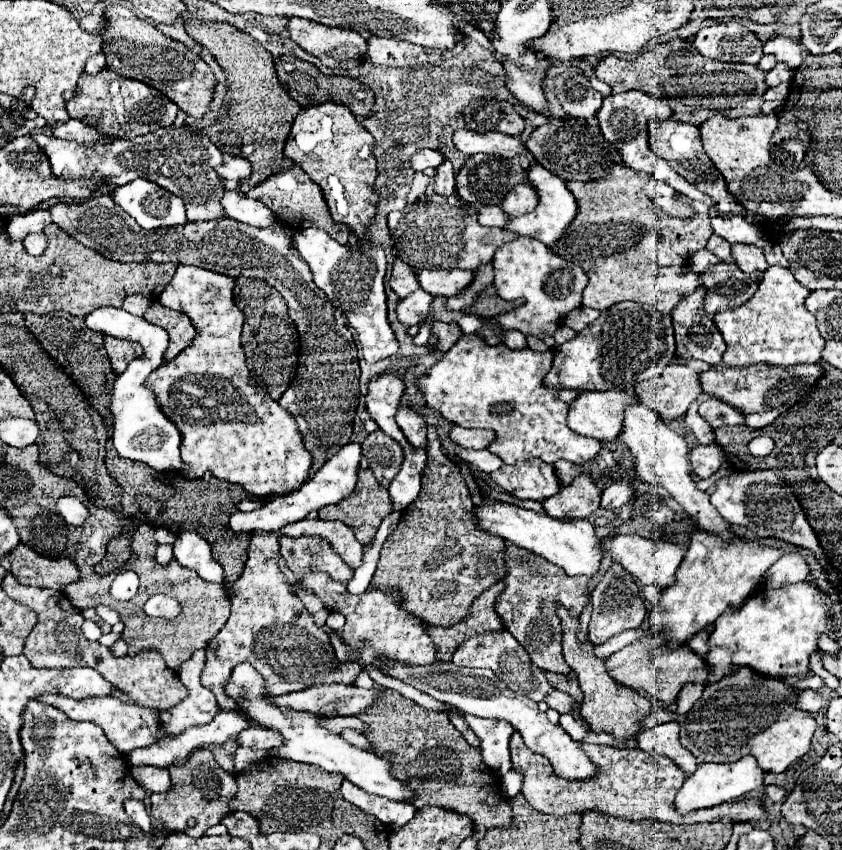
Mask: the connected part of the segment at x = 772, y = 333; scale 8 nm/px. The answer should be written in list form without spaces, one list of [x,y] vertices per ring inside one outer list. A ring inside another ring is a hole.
[[[768,266],[768,272],[764,272],[764,280],[760,280],[752,300],[736,310],[718,312],[714,316],[714,322],[728,346],[724,352],[724,364],[742,368],[750,364],[794,366],[818,362],[824,338],[818,332],[816,316],[804,308],[808,294],[810,290],[804,288],[788,268]]]

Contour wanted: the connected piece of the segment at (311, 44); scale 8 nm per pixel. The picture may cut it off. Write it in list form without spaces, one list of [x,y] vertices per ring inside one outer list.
[[[290,18],[288,30],[296,44],[320,58],[328,68],[352,68],[358,64],[358,54],[366,50],[366,40],[356,30],[328,28],[300,18]]]

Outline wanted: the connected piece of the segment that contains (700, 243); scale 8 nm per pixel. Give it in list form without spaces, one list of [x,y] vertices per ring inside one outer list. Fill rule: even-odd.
[[[616,164],[604,180],[566,182],[578,200],[578,216],[572,220],[568,232],[558,240],[554,252],[564,258],[574,258],[574,262],[578,262],[578,266],[588,274],[590,282],[584,288],[582,306],[608,310],[618,302],[634,300],[650,304],[662,314],[670,314],[670,310],[680,302],[682,296],[678,292],[662,292],[652,286],[652,280],[660,268],[686,268],[690,256],[706,246],[712,236],[708,206],[696,202],[698,216],[690,222],[670,218],[642,192],[648,180],[648,174]]]

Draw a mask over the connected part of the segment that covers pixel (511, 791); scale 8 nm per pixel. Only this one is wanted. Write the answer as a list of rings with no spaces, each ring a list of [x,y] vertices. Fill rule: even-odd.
[[[508,770],[504,776],[502,776],[502,782],[504,782],[504,792],[514,798],[520,790],[522,790],[522,782],[524,782],[524,774],[520,770]]]

